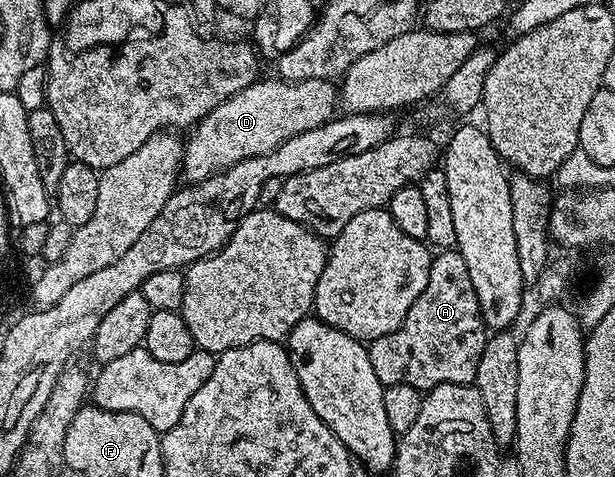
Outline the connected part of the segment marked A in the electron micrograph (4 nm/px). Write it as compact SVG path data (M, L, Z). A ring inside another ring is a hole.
M445 249L434 254L427 289L419 293L403 325L399 325L399 329L368 344L371 369L375 369L375 377L379 377L381 386L384 388L391 385L411 385L422 393L428 393L432 387L438 387L444 383L472 384L477 378L486 338L485 319L481 315L475 285L471 285L471 273L467 273L467 261L463 261L460 251Z

